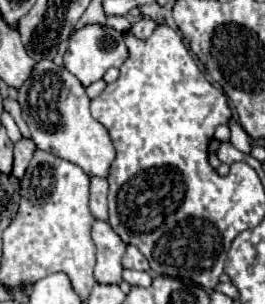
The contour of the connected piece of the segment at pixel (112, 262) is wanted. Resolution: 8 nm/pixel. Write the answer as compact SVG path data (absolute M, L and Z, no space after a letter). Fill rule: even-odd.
M95 220L91 230L93 242L97 246L97 264L95 280L101 284L119 284L121 282L121 258L125 254L125 242L113 232L109 222Z

